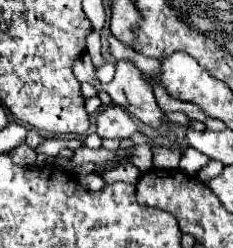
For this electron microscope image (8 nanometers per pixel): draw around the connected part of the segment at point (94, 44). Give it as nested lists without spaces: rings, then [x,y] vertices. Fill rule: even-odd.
[[[91,31],[91,35],[87,37],[87,53],[93,61],[93,65],[99,69],[105,61],[103,61],[103,55],[101,55],[101,33],[99,31]]]

